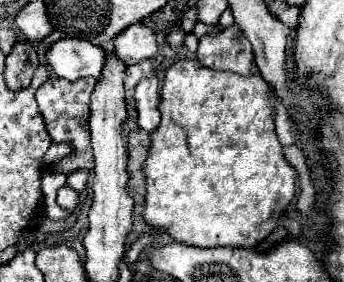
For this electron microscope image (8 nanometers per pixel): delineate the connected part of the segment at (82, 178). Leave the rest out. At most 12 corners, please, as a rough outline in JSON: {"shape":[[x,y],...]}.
{"shape":[[87,169],[69,173],[69,187],[83,191],[89,181]]}

